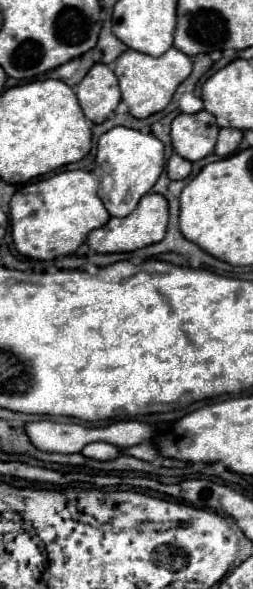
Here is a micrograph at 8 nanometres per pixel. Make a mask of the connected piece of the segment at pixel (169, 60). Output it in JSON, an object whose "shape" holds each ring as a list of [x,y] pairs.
{"shape":[[[169,48],[159,58],[147,56],[147,54],[137,52],[137,50],[125,50],[115,60],[115,66],[113,66],[113,72],[119,78],[123,102],[129,106],[129,112],[135,118],[147,118],[155,112],[161,112],[171,102],[177,86],[191,74],[191,70],[193,70],[191,58],[177,48]]]}

